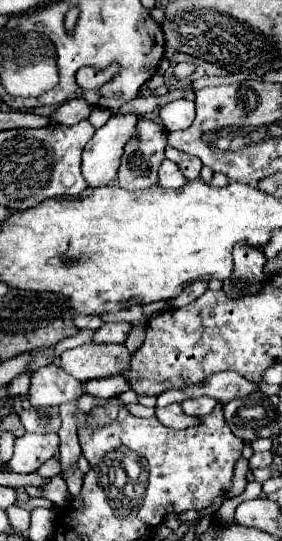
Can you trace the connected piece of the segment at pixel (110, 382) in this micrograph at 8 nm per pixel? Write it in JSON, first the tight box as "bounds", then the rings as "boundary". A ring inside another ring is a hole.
{"bounds":[85,375,129,399],"boundary":[[[113,375],[113,377],[103,379],[91,379],[85,383],[85,393],[93,395],[99,399],[108,399],[124,393],[129,389],[127,381],[121,375]]]}

